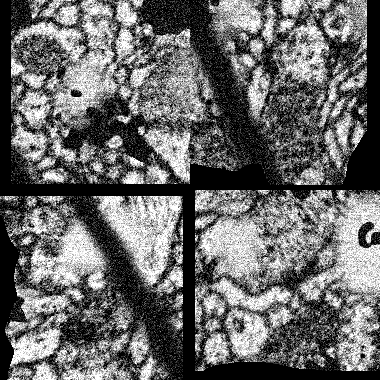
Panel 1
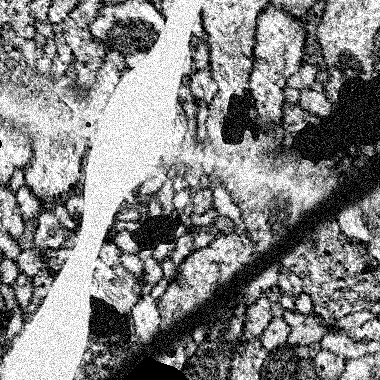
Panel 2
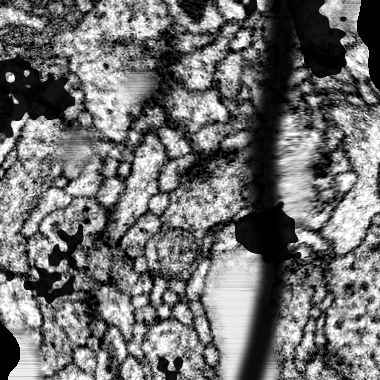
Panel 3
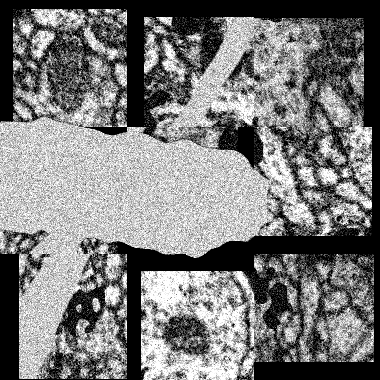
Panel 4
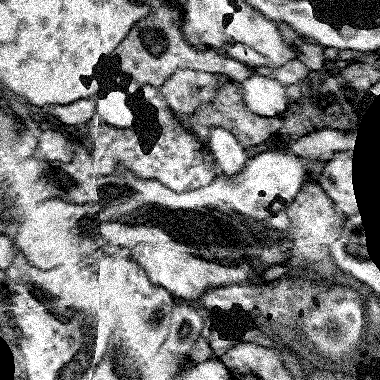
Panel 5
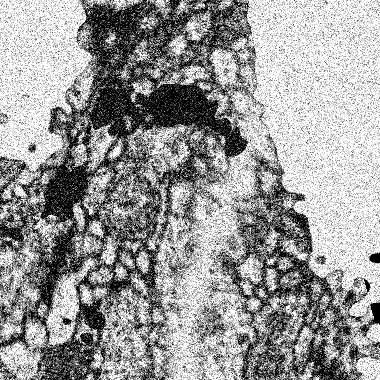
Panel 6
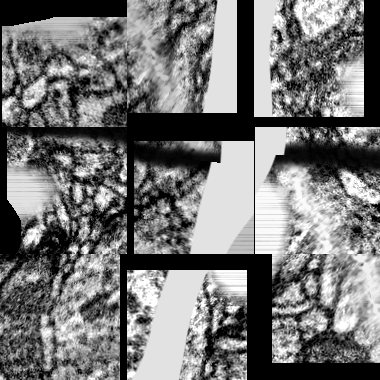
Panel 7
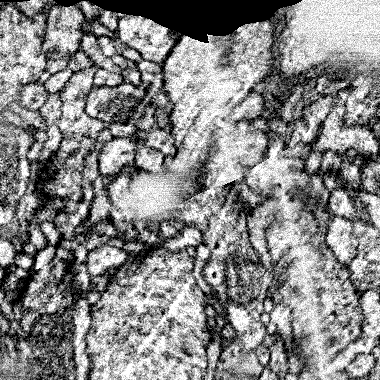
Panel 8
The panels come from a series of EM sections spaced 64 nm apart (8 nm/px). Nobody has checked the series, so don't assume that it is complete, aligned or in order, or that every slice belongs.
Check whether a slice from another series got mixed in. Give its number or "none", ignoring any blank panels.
5

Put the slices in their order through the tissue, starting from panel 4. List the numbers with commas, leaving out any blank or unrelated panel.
4, 3, 6, 7, 8, 1, 2

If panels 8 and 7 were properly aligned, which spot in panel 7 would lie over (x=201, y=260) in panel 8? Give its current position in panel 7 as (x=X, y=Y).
(x=180, y=230)

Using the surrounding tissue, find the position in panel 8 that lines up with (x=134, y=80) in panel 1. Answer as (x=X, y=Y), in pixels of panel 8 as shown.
(x=28, y=145)

